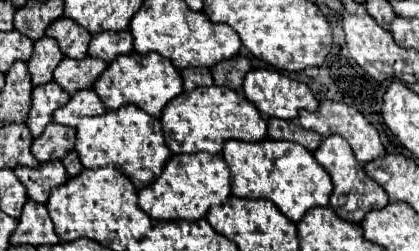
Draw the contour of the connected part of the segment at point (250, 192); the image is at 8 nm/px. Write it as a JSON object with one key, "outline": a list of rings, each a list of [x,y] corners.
{"outline":[[[269,138],[255,144],[229,140],[223,148],[223,158],[233,174],[231,192],[237,198],[267,198],[293,222],[299,222],[315,206],[329,206],[331,180],[301,144],[273,142]]]}

